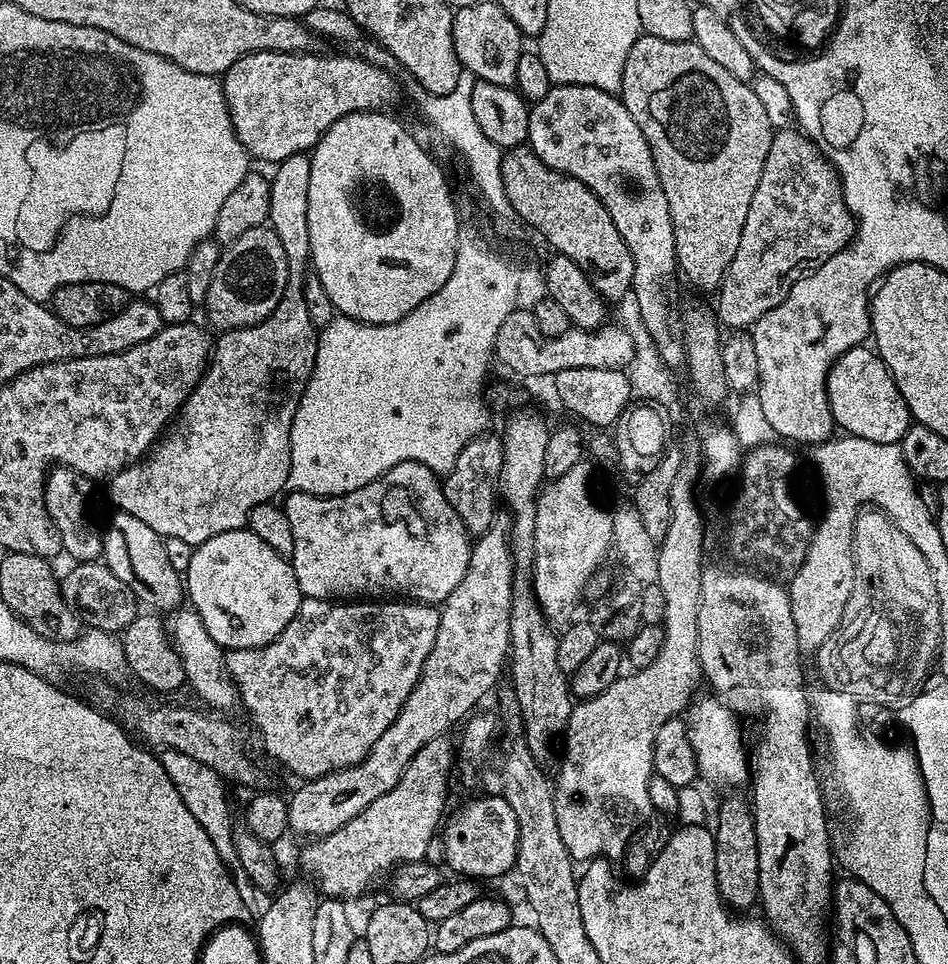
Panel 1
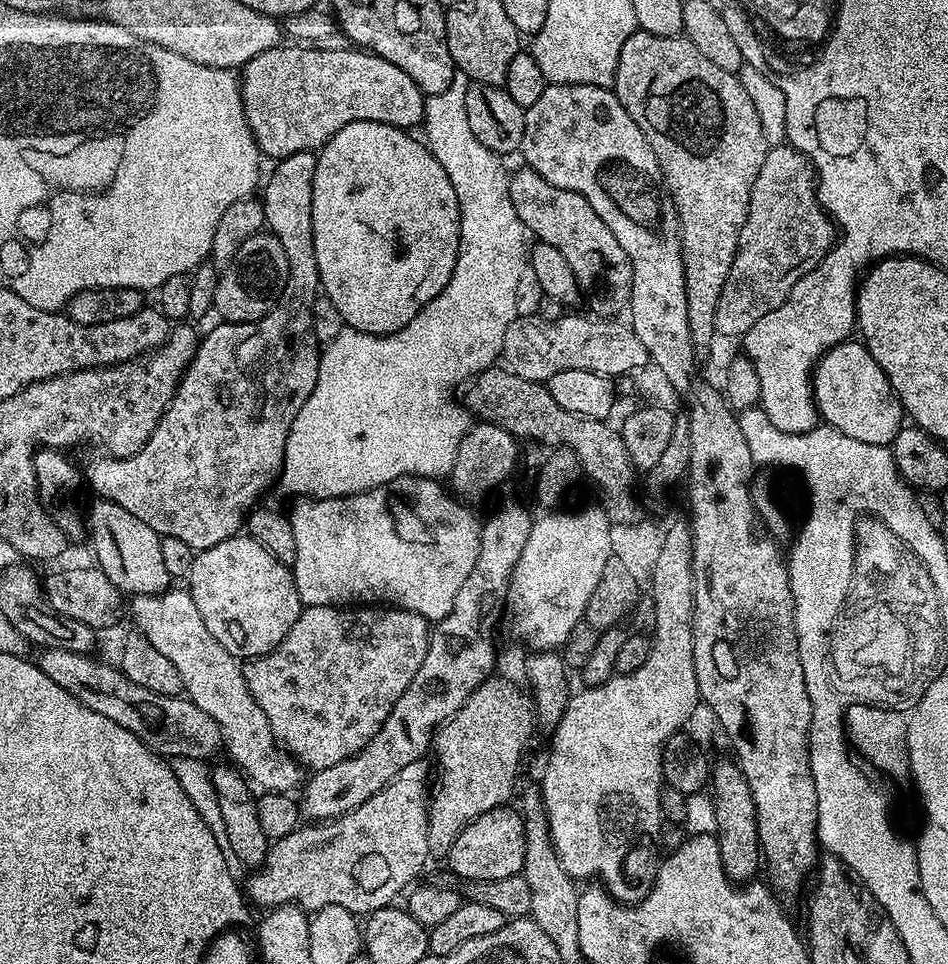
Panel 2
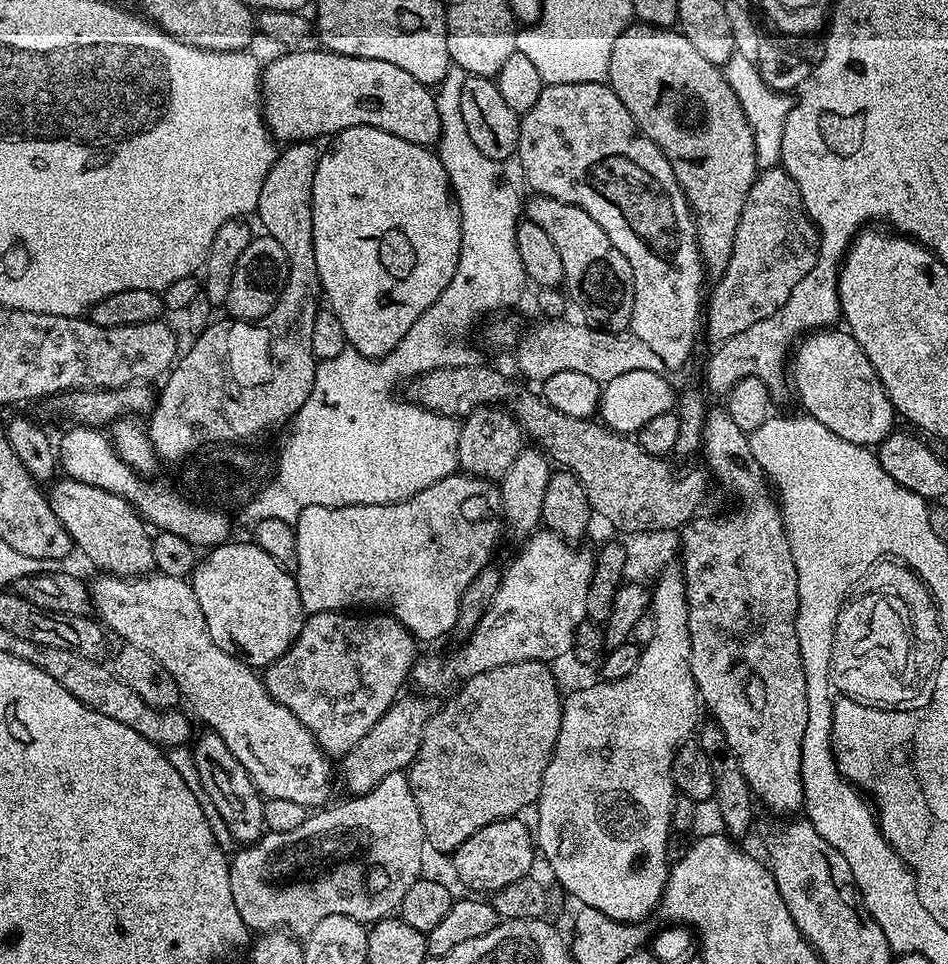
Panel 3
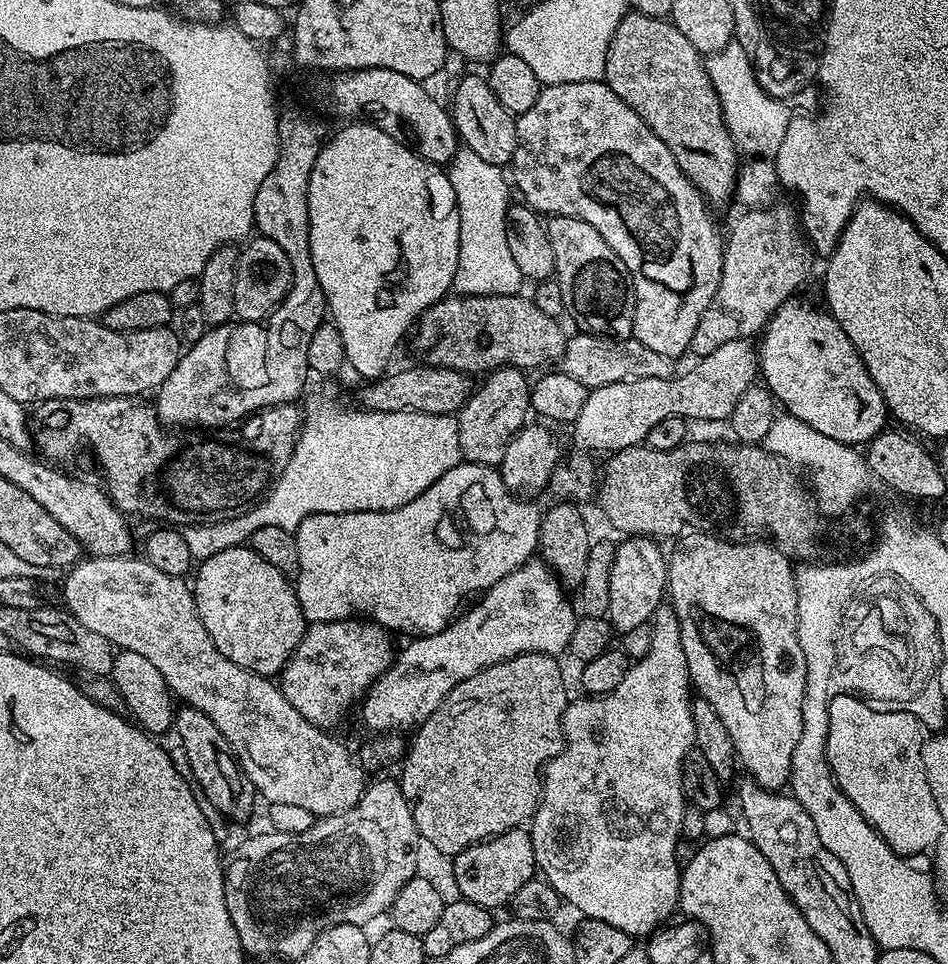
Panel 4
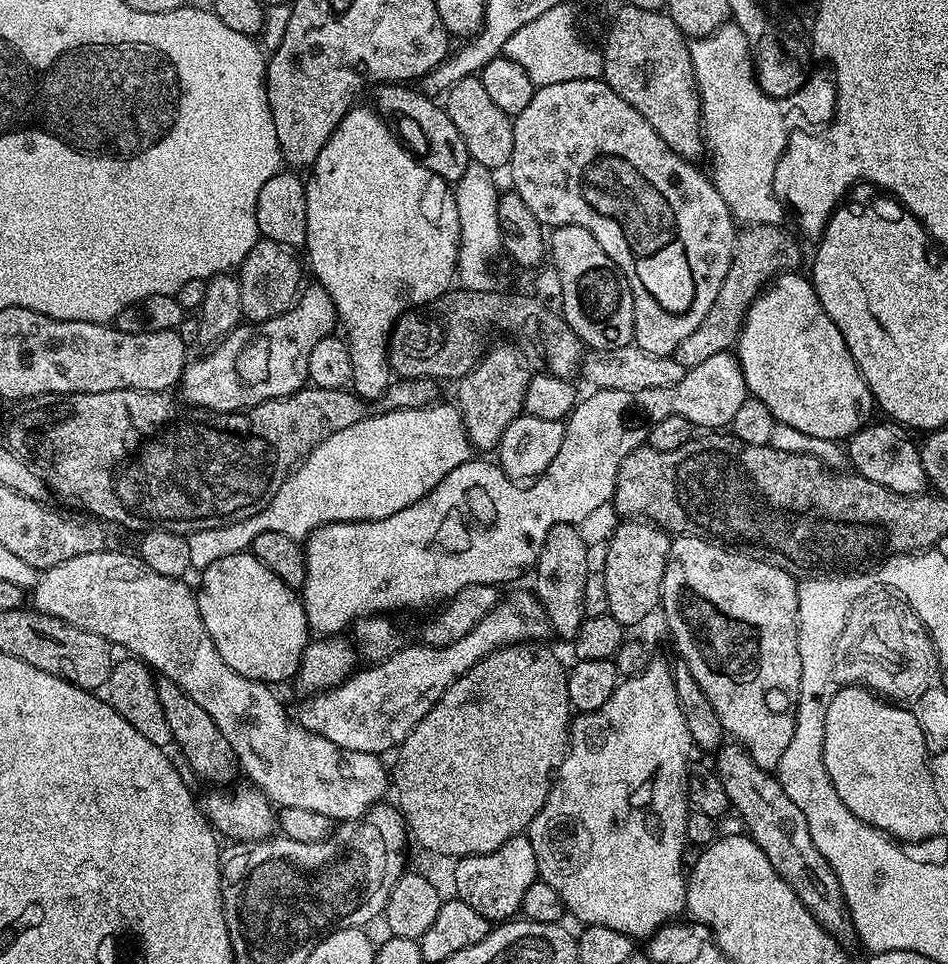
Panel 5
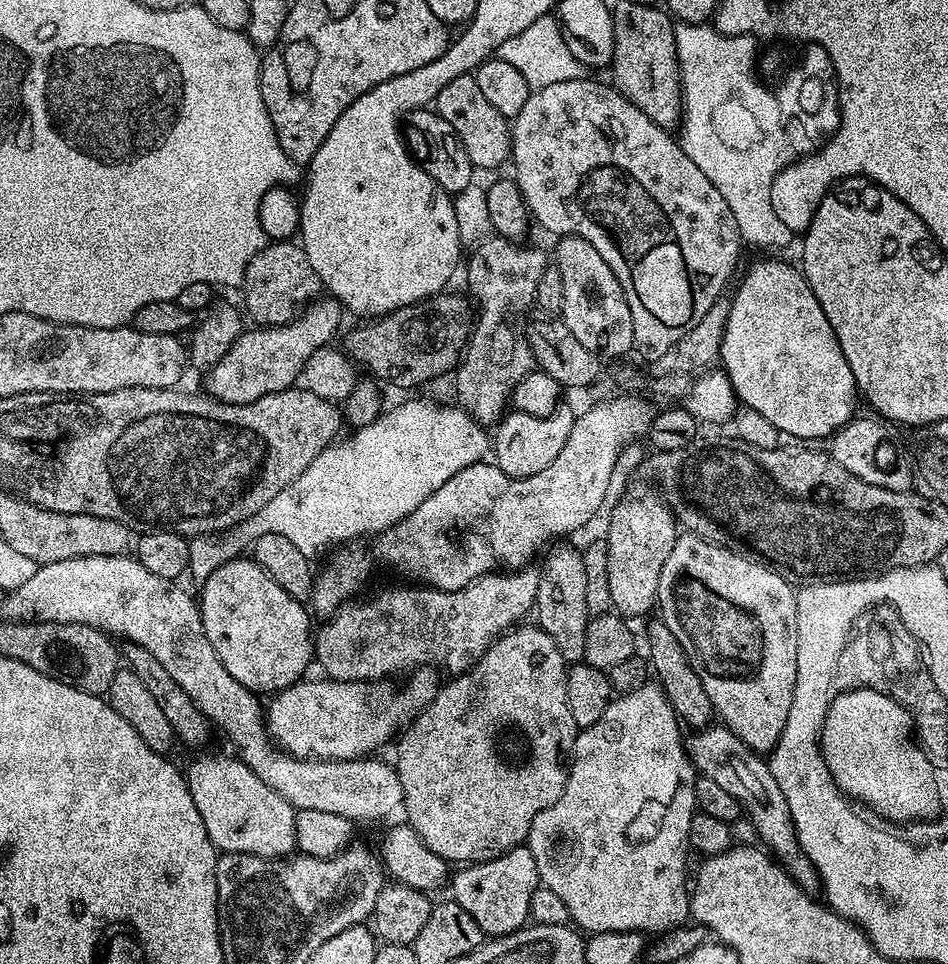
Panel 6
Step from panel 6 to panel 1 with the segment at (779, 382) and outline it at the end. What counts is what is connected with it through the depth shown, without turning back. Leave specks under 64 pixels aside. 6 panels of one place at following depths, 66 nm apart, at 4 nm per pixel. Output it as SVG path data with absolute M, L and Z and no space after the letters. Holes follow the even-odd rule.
M868 346L846 350L832 363L828 371L828 405L837 429L870 442L899 444L910 423L908 407L890 370Z

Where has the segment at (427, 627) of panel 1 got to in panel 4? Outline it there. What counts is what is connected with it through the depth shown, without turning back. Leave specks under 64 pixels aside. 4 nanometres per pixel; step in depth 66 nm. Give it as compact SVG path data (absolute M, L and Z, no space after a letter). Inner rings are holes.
M364 618L351 620L335 620L321 624L309 623L304 629L302 642L294 650L294 654L286 662L286 666L278 674L280 692L311 724L325 730L335 729L335 724L352 708L352 703L363 701L367 691L376 683L376 679L394 663L393 637L389 629L381 628L375 622Z

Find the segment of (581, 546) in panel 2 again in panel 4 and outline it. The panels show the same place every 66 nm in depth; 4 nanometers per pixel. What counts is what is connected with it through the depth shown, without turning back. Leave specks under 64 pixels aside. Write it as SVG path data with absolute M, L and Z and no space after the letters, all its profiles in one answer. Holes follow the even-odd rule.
M533 558L518 570L506 574L506 578L494 582L494 586L490 586L479 597L480 604L474 605L464 617L461 615L453 619L438 634L409 639L409 644L401 652L399 649L395 653L394 663L368 689L362 701L365 726L372 734L392 734L400 730L396 728L415 729L424 723L427 716L434 714L434 710L438 710L438 706L444 703L450 690L454 690L458 682L466 682L466 678L474 678L474 674L522 654L537 652L559 657L560 652L567 653L570 634L574 634L578 616L576 612L572 613L572 604L564 597L563 590L565 591L556 573L543 559Z

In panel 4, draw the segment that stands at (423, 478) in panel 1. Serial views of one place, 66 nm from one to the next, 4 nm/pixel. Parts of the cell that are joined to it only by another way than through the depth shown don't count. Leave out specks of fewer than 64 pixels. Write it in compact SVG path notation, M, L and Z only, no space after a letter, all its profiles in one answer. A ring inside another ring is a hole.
M461 462L455 464L438 482L434 482L418 498L406 502L406 506L395 508L389 512L347 512L346 514L314 514L306 518L296 527L296 541L298 542L298 566L300 573L294 577L296 597L305 621L313 624L334 622L335 620L351 620L353 618L371 618L381 628L396 632L409 632L409 637L433 636L447 628L457 615L456 607L467 598L471 592L483 593L494 582L506 578L514 570L518 570L527 560L537 555L540 546L540 521L542 508L528 498L521 498L508 491L502 482L499 471L491 464L470 464Z

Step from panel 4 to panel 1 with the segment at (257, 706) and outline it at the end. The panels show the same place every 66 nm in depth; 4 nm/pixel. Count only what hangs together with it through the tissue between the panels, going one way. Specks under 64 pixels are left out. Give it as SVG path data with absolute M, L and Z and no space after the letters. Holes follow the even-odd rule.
M181 607L167 621L166 631L173 646L176 647L177 654L182 658L182 666L184 667L187 683L190 688L192 684L193 690L209 704L207 707L220 714L228 714L232 707L237 707L238 693L236 691L236 683L233 682L232 675L228 673L225 649L217 646L214 638L210 638L210 634L206 630L206 626L199 614L191 607Z

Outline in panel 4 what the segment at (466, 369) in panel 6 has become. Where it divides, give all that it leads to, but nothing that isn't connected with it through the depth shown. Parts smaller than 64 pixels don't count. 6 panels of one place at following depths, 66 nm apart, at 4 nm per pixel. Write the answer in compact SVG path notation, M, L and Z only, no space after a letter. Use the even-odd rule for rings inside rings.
M505 366L502 368L495 369L487 375L483 377L484 380L481 382L479 381L478 387L473 391L472 397L468 399L463 406L461 406L459 413L458 413L458 442L460 443L460 454L461 457L467 463L470 464L491 464L493 466L499 466L502 462L502 458L506 454L506 448L510 446L510 442L512 441L512 436L514 434L518 434L518 430L524 427L526 421L529 419L530 416L530 380L527 380L525 373L521 371L519 368L514 368L511 366Z

